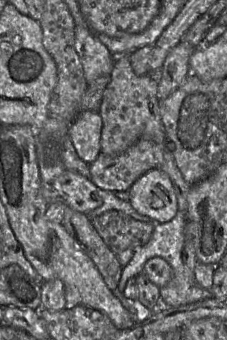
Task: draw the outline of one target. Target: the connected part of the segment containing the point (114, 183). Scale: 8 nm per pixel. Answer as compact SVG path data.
M139 140L116 156L100 153L95 162L89 164L91 181L100 189L113 192L128 191L140 176L159 167L163 161L166 148L166 144L159 144L150 140Z

